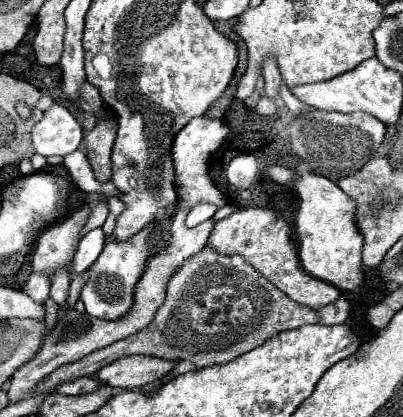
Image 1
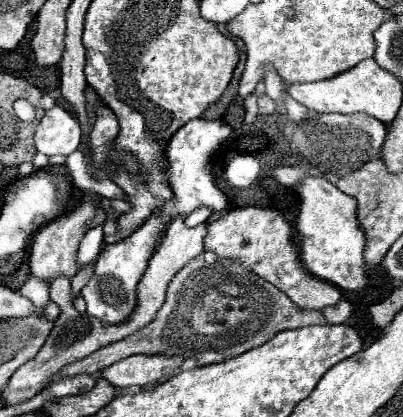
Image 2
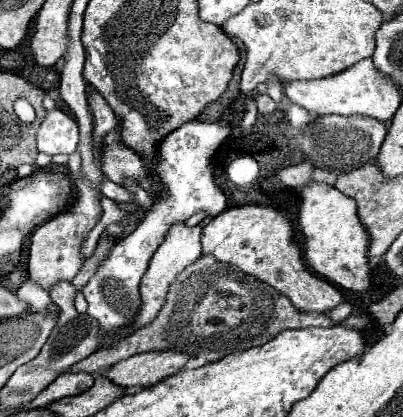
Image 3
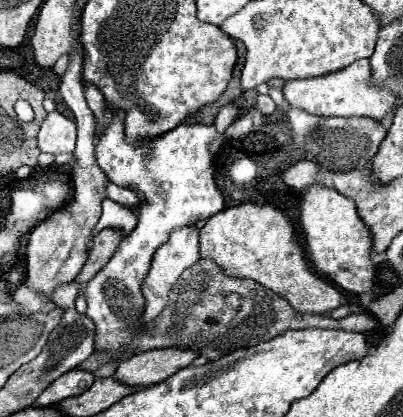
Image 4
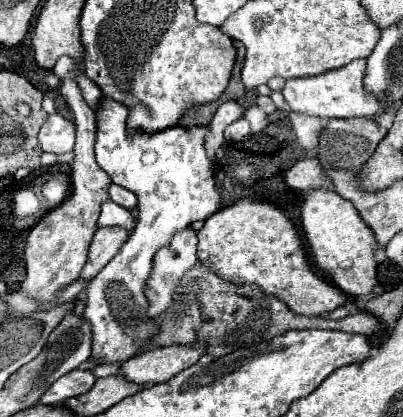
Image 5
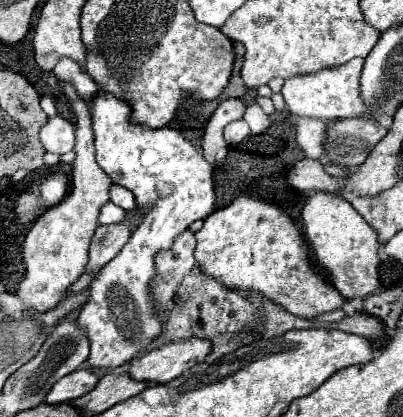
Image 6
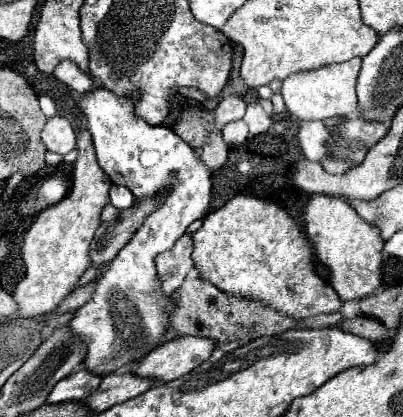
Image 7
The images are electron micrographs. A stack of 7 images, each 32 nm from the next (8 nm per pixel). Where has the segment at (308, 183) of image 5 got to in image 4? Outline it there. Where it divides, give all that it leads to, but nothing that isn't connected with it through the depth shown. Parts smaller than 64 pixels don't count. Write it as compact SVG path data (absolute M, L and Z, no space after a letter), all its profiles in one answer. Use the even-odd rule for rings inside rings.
M302 160L300 164L294 164L290 168L286 168L280 176L284 180L284 184L288 184L290 188L296 190L304 190L310 184L316 184L316 174L318 174L318 166L312 160Z

